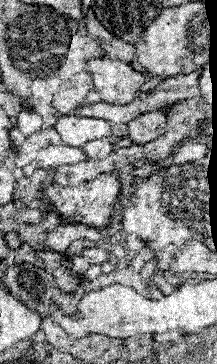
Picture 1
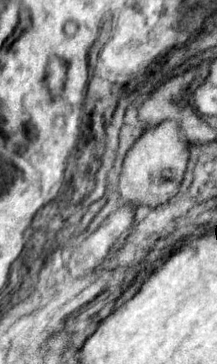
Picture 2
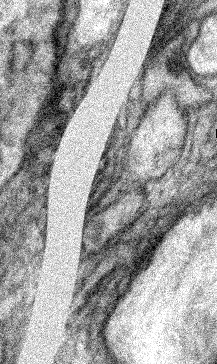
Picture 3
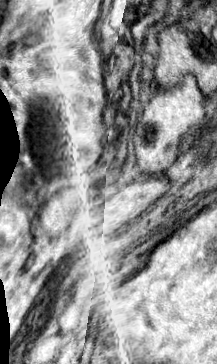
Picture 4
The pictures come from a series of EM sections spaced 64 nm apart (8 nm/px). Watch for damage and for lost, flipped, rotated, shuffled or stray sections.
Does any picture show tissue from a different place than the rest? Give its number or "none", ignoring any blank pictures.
1

